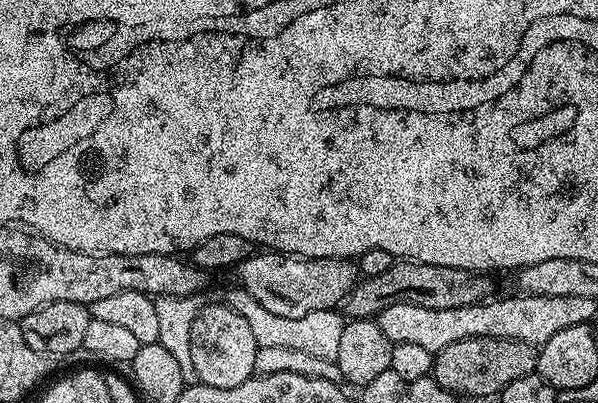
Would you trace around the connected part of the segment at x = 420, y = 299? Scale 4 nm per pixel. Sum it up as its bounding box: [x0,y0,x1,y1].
[345,259,492,319]

